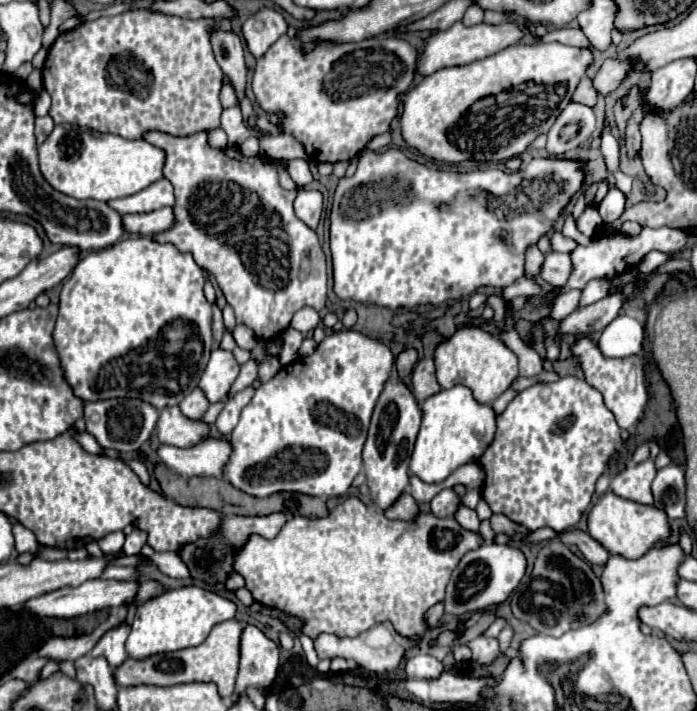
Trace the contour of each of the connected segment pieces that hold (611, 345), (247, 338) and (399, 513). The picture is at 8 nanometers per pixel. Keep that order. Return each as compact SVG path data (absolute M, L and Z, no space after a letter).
M618 315L600 335L598 349L608 359L624 359L638 355L644 343L644 325L634 317Z
M236 325L236 329L234 329L232 335L234 335L236 345L238 345L240 349L246 349L246 351L254 349L254 345L256 345L256 335L254 335L250 329L246 329L246 327L242 327L242 325Z
M402 493L400 499L384 513L388 519L402 519L402 521L410 521L416 519L420 513L418 503L414 501L414 497L410 493Z

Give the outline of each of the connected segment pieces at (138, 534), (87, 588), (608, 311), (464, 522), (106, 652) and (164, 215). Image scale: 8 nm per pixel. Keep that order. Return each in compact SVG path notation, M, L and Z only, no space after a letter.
M134 529L134 531L126 537L126 543L124 543L122 551L124 551L126 555L138 555L140 549L146 545L146 537L148 537L148 535L146 535L144 531Z
M94 579L94 581L86 581L78 587L62 587L62 589L56 589L56 591L50 591L42 597L36 597L40 599L40 603L36 605L34 613L38 617L54 617L54 619L74 619L74 617L80 617L80 615L88 615L88 613L94 613L94 611L100 611L100 609L116 609L120 607L122 603L130 603L136 595L136 589L138 589L138 583L136 581L104 581L104 579Z
M614 293L596 301L594 305L576 309L558 323L558 331L570 335L582 335L582 337L594 331L602 331L620 313L624 301L626 297L622 293Z
M460 501L460 505L458 505L458 511L454 513L454 517L456 517L456 521L464 527L464 529L470 529L470 531L478 531L478 525L480 525L480 519L478 519L478 515L476 515L476 511L474 509L468 509L462 501Z
M124 623L116 629L110 629L98 643L96 647L92 649L92 657L104 657L112 669L118 669L126 659L126 649L124 649L124 643L126 643L126 637L130 633L130 627Z
M164 207L150 213L138 213L138 215L124 215L124 229L138 235L156 235L162 231L168 231L174 225L174 211L172 207Z

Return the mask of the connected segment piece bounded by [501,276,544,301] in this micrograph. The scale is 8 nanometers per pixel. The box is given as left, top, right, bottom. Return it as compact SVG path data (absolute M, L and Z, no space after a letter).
M525 276L503 289L501 297L507 301L518 296L537 297L544 293L538 284Z

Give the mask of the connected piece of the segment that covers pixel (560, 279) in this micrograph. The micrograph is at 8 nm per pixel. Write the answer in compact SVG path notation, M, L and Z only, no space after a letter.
M548 251L544 255L544 263L540 267L540 277L552 287L560 287L566 283L570 271L572 271L572 263L570 263L568 253Z

